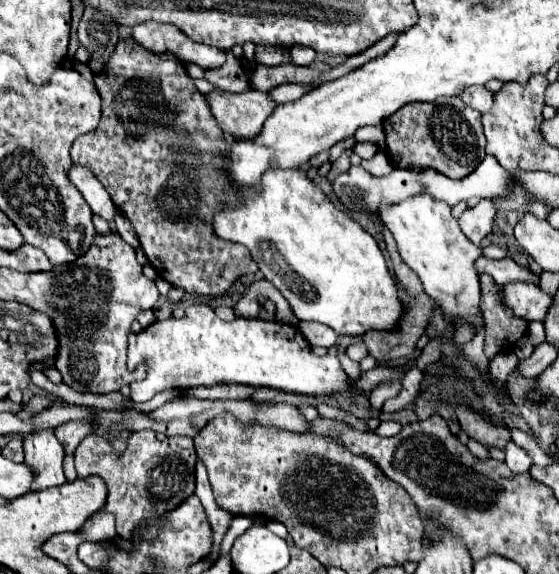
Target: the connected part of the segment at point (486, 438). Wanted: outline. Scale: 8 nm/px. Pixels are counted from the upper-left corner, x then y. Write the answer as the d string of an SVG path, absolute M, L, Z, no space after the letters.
M466 406L456 408L456 414L458 414L460 428L468 434L468 438L480 442L486 448L492 448L494 446L494 448L504 450L506 444L512 440L510 430L506 426L494 426L492 422L488 422L480 414L474 414Z

